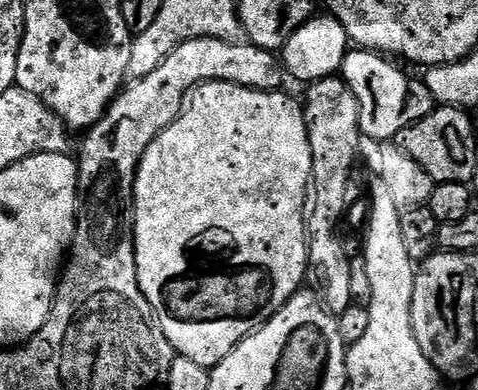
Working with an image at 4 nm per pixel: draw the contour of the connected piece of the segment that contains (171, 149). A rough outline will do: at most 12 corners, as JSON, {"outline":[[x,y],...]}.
{"outline":[[207,81],[133,184],[139,287],[212,370],[307,281],[285,91]]}

